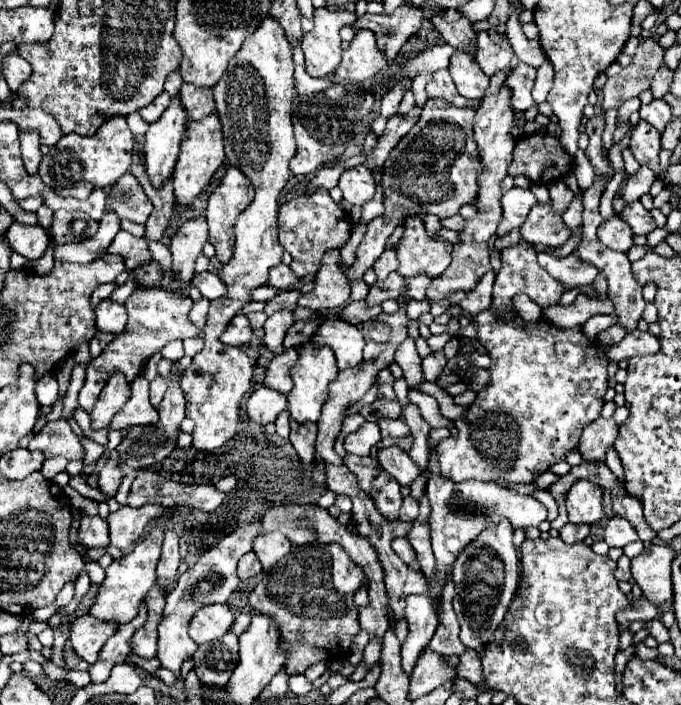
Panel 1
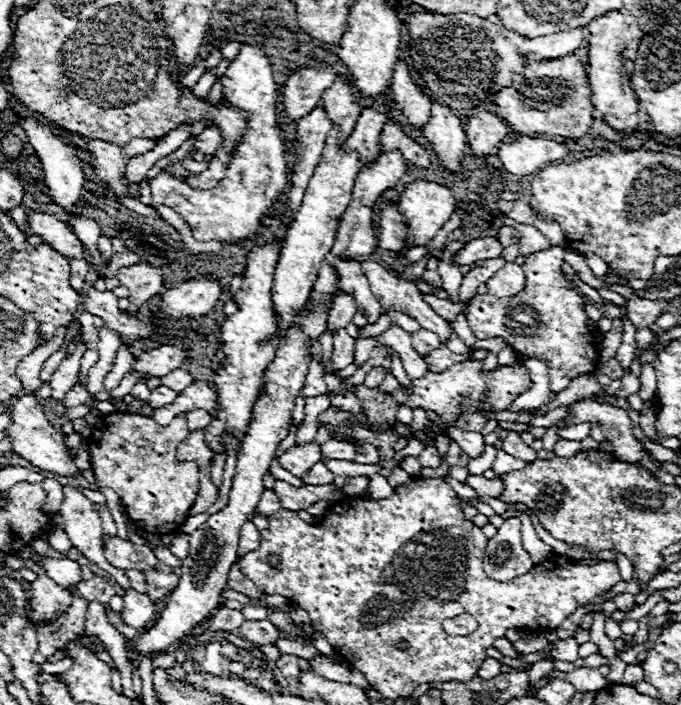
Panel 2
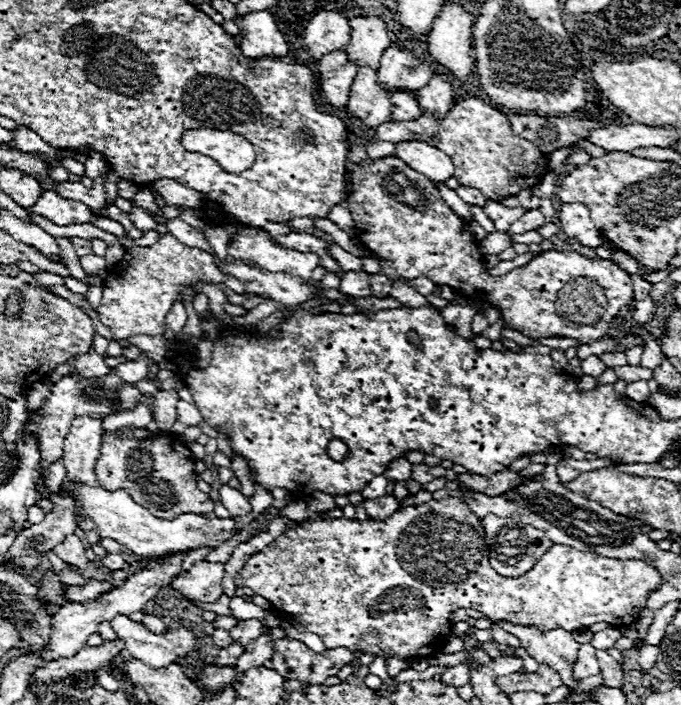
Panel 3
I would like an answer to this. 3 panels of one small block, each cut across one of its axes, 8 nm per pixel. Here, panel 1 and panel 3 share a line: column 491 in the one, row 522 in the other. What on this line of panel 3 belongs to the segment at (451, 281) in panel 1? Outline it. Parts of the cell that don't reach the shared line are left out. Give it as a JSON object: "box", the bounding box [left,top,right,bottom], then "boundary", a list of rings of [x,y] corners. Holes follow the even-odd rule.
{"box":[78,486,242,558],"boundary":[[[80,486],[78,494],[82,496],[86,516],[96,522],[98,534],[102,538],[112,538],[120,546],[128,548],[130,552],[138,554],[140,558],[154,558],[154,556],[166,556],[166,552],[192,552],[198,548],[208,546],[220,546],[222,542],[234,538],[242,532],[242,528],[236,528],[234,518],[204,518],[198,514],[182,514],[174,520],[164,520],[152,516],[146,508],[136,504],[126,490],[108,492],[104,488],[92,488],[92,486]]]}

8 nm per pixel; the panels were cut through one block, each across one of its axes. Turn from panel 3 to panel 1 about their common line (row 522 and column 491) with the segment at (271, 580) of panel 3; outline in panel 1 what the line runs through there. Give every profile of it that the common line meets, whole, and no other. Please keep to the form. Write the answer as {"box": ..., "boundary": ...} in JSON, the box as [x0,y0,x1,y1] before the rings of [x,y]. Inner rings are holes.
{"box":[436,242,608,484],"boundary":[[[518,242],[502,250],[502,268],[496,274],[492,304],[480,314],[472,316],[476,324],[476,340],[484,346],[490,356],[490,380],[484,390],[476,392],[476,398],[466,412],[454,420],[458,430],[456,436],[448,436],[436,446],[436,460],[440,466],[440,474],[452,482],[464,480],[482,480],[482,482],[516,482],[530,484],[542,472],[550,470],[552,464],[564,460],[564,456],[578,446],[582,428],[594,422],[600,416],[604,406],[604,392],[608,388],[608,358],[606,346],[598,338],[588,338],[580,326],[576,328],[560,328],[546,318],[536,322],[526,322],[514,312],[512,298],[516,294],[528,294],[540,308],[554,306],[560,302],[566,288],[552,278],[536,260],[536,248],[528,242]]]}

